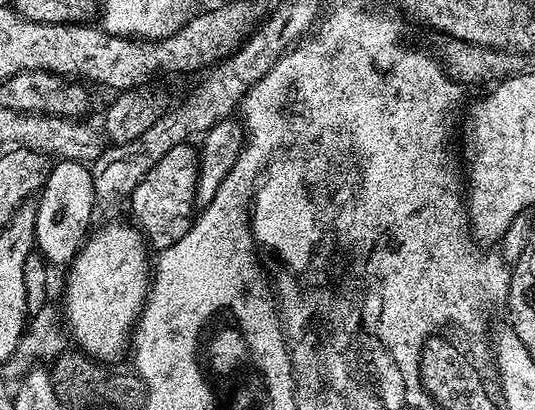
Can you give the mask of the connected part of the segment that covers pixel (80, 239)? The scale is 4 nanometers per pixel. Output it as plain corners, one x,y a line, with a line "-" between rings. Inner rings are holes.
62,159
50,166
49,176
37,199
35,229
35,247
46,264
64,268
73,262
87,238
89,222
93,219
93,202
97,203
98,199
93,188
93,172
86,164

